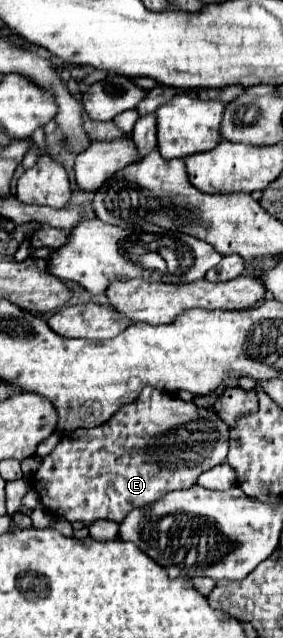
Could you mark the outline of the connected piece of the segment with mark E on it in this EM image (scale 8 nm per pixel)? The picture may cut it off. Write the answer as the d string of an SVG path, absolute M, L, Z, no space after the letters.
M145 386L137 400L125 404L105 424L89 430L79 428L61 438L55 450L41 460L41 466L33 476L33 490L49 512L69 522L83 522L85 526L91 526L95 520L121 522L127 512L135 508L147 508L169 492L191 488L201 472L225 462L227 448L229 426L223 424L213 410L199 408L193 402L183 402L179 398L175 400L167 392Z

